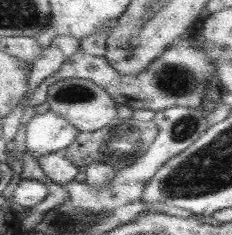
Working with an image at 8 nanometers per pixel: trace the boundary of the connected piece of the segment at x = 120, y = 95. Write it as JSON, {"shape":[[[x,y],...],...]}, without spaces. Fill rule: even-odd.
{"shape":[[[191,35],[180,37],[158,55],[154,61],[137,75],[123,75],[116,72],[104,57],[92,56],[79,48],[74,51],[53,76],[48,76],[36,84],[36,88],[26,98],[26,106],[37,106],[46,100],[46,90],[54,80],[65,78],[81,78],[92,81],[94,85],[106,91],[120,106],[130,107],[132,110],[144,109],[148,114],[166,110],[170,106],[184,108],[199,108],[200,100],[205,95],[207,80],[214,74],[214,65],[208,53],[194,40]]]}

